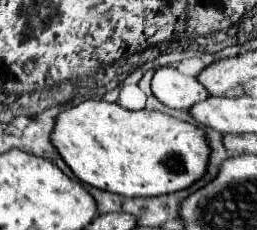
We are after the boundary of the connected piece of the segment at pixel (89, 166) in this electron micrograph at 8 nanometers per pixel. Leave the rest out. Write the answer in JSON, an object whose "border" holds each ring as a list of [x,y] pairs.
{"border":[[[85,100],[61,112],[53,130],[53,144],[83,184],[125,198],[187,190],[205,176],[211,156],[203,128],[163,112],[127,110],[105,100]]]}

